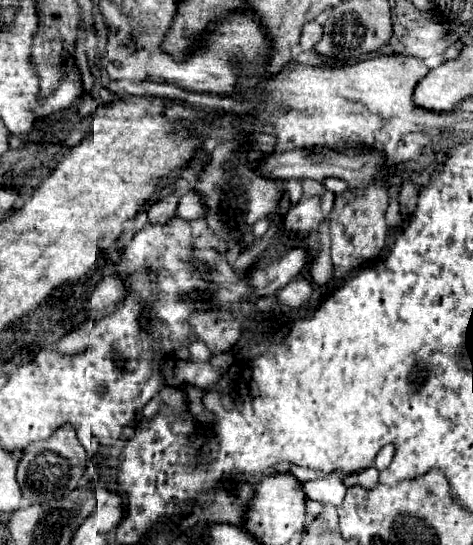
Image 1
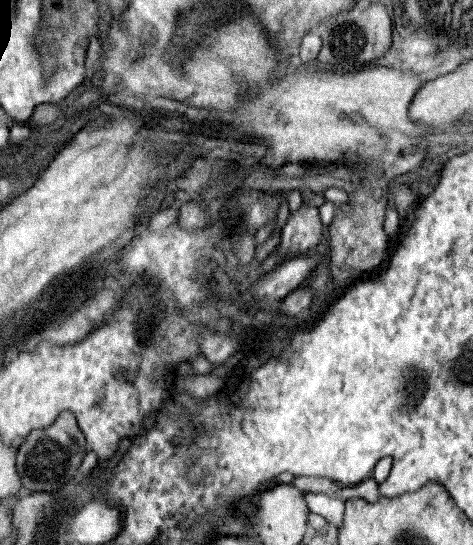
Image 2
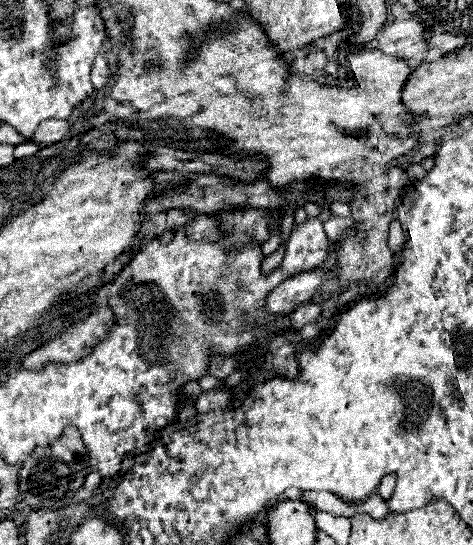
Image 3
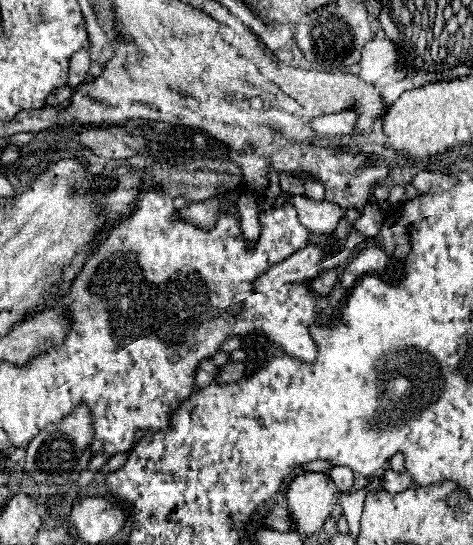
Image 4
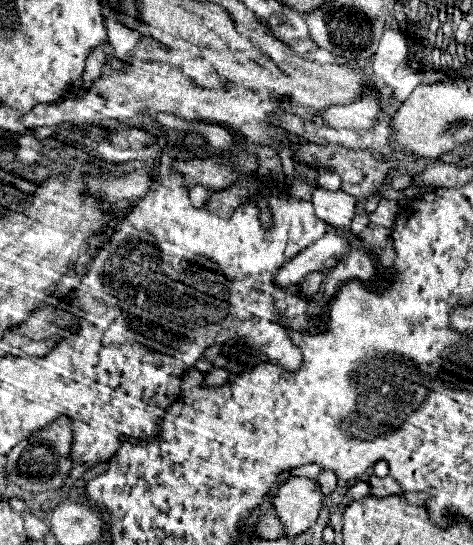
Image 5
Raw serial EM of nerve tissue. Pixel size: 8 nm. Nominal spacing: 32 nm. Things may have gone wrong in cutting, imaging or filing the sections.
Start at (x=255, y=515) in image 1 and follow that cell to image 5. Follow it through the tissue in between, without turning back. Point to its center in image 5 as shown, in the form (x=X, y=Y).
(x=299, y=502)

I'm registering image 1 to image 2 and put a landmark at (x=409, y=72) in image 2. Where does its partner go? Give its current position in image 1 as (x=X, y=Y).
(x=410, y=60)

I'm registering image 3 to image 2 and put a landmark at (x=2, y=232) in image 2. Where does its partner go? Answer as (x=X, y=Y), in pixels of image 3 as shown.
(x=7, y=249)

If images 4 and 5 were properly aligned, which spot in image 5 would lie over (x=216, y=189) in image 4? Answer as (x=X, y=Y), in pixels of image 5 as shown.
(x=233, y=182)

